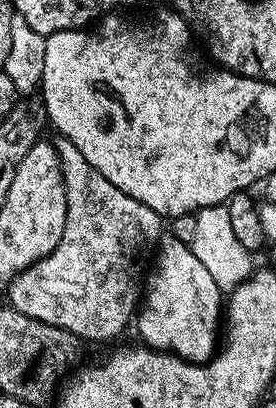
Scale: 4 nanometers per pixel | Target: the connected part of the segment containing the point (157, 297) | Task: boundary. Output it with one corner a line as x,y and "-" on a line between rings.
197,214
173,216
172,223
175,236
166,233
159,239
156,248
158,268
151,275
149,272
144,283
144,298
136,312
136,327
138,323
138,335
142,338
139,340
147,347
173,353
180,359
192,363
205,363
214,358
220,343
220,324
224,319
224,292
216,285
216,281
212,281
212,273
204,269
204,261
200,261
200,257
194,253
191,246
198,228

